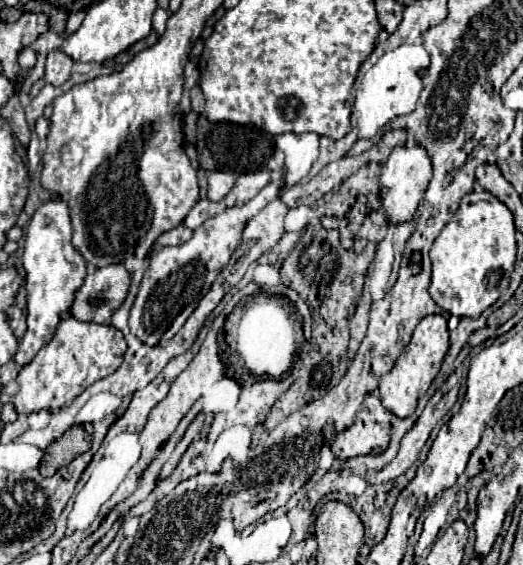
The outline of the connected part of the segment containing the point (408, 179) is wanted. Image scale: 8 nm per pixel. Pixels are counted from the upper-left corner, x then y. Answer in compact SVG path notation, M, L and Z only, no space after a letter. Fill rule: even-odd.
M401 146L395 148L389 160L383 164L381 178L379 178L379 196L385 208L385 216L389 224L403 224L411 222L417 212L417 204L423 198L427 184L431 180L431 160L421 146Z

